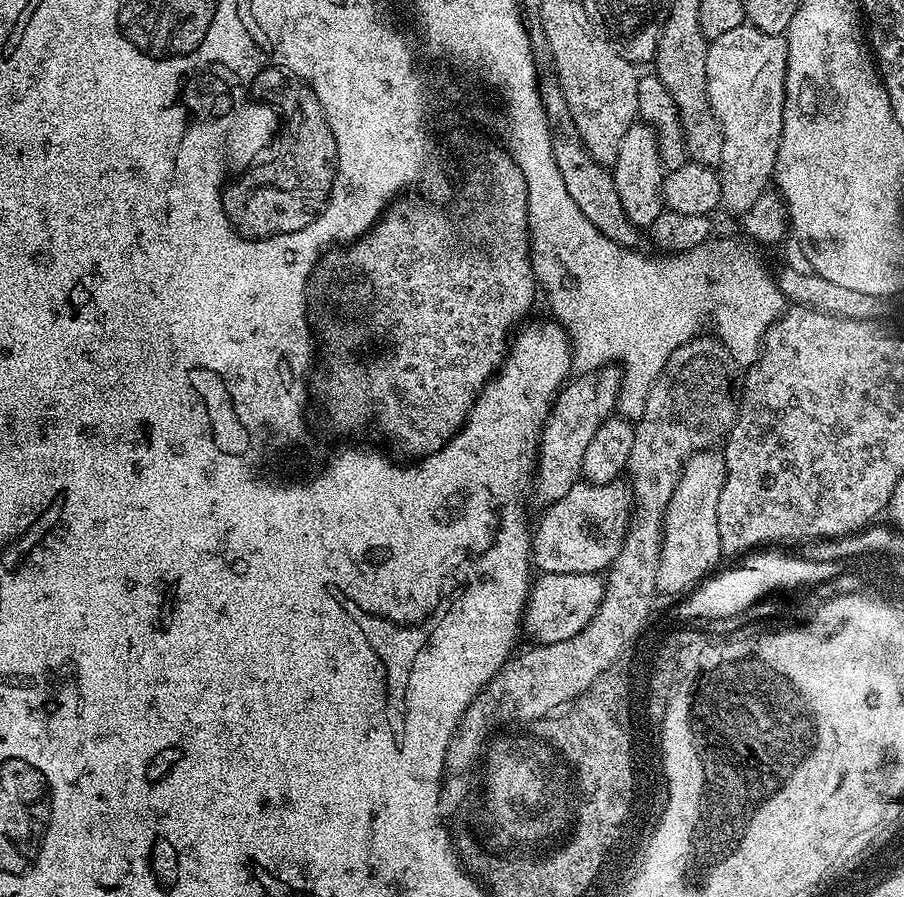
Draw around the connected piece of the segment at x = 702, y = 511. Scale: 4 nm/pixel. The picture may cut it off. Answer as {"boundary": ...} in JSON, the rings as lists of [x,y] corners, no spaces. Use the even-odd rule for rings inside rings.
{"boundary":[[[701,450],[688,457],[678,486],[664,510],[664,541],[660,547],[656,579],[656,587],[661,593],[687,593],[701,583],[717,567],[715,564],[722,560],[718,542],[718,494],[722,494],[725,482],[723,451]]]}

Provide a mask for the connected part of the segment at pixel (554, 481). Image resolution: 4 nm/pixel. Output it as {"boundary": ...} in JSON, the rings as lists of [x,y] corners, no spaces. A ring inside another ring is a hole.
{"boundary":[[[608,364],[593,372],[569,379],[556,393],[556,403],[540,432],[540,446],[534,461],[534,492],[544,506],[558,502],[581,479],[584,459],[598,426],[602,426],[617,411],[620,402],[622,372],[616,364]]]}

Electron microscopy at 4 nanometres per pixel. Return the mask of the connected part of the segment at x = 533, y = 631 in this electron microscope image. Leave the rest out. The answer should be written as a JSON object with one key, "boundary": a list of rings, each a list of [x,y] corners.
{"boundary":[[[546,572],[533,579],[528,590],[528,604],[524,608],[523,631],[533,636],[537,645],[566,642],[566,638],[574,638],[594,618],[598,606],[604,597],[606,580],[603,575],[595,572]]]}

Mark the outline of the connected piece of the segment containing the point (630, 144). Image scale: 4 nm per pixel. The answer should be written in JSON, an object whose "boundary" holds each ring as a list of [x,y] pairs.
{"boundary":[[[637,122],[630,126],[630,130],[626,130],[626,138],[622,138],[622,146],[618,146],[618,158],[610,171],[618,199],[622,202],[622,210],[626,210],[626,218],[635,228],[648,230],[666,208],[661,192],[666,169],[658,154],[656,132],[649,124]]]}

